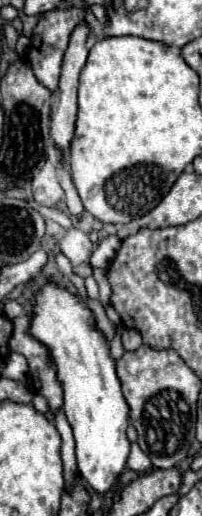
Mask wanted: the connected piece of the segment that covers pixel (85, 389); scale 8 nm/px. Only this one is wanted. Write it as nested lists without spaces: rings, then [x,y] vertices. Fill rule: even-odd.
[[[47,283],[35,295],[31,335],[51,349],[51,357],[57,363],[57,377],[65,391],[65,415],[75,437],[77,471],[95,493],[105,495],[115,485],[117,477],[125,471],[129,457],[129,439],[125,435],[129,425],[129,407],[121,393],[121,383],[115,373],[115,361],[109,357],[109,341],[93,325],[93,313],[87,309],[87,305],[77,295],[71,295],[55,283]]]

